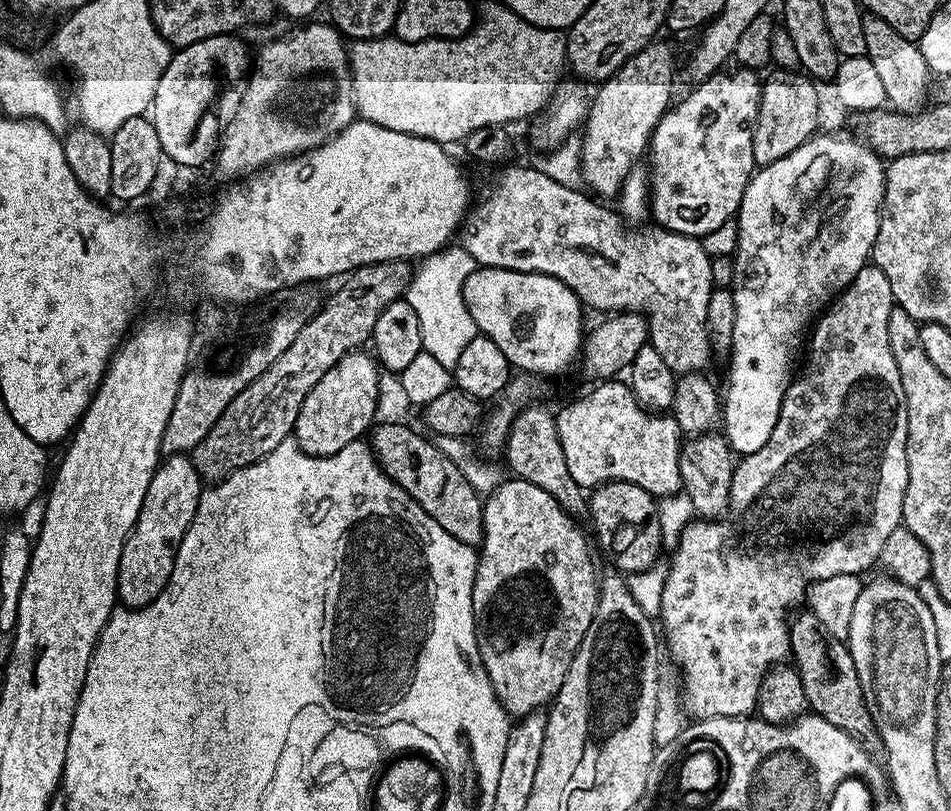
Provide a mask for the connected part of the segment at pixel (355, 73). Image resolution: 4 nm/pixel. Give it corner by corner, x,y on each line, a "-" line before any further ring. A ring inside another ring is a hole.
503,2
488,4
479,9
478,19
471,32
459,36
456,40
423,40
422,42
402,42
395,38
357,40
349,47
349,68
352,72
352,85
357,115
366,121
374,122
378,126
386,126
386,130
398,130
402,134
410,134
418,138
434,140
438,144
452,146
452,143
463,142
474,130
482,130
482,126
512,126
515,120
524,120
535,112
543,113
551,105
558,85
566,72
568,58
568,41
563,31
554,28
539,28
523,20
514,10
510,10

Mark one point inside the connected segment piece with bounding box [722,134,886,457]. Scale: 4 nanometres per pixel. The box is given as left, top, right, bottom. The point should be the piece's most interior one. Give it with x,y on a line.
808,222

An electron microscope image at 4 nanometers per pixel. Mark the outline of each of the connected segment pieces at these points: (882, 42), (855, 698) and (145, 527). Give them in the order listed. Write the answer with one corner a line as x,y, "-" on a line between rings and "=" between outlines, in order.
871,14
865,15
864,32
866,34
866,56
878,70
885,90
887,107
893,112
907,114
921,111
929,103
930,73
926,66
926,58
922,58
919,43
902,38
902,34
898,34
898,30
890,26
890,22
882,22
882,18
=
804,610
804,613
801,614
800,617
793,619
791,621
790,627
788,629
788,646
790,649
791,657
796,661
794,661
794,667
797,672
800,673
800,677
802,678
802,690
806,690
806,698
808,699
808,707
811,709
815,715
821,716
822,718
826,718
826,722
830,722
832,726
838,726
838,730
842,730
846,734
850,734
850,738
854,738
857,742
865,748
869,754
875,753
881,747
880,736
876,732
876,723
872,721
872,715
870,714
870,710
868,709
868,703
866,702
866,698
864,697
864,691
862,690
862,682
858,680
858,670
854,670
854,658
850,654
850,650
848,649
847,643
843,640
835,640
831,636
828,636
827,633
824,632
823,626
820,624
818,618
811,610
=
187,455
169,456
157,467
154,478
150,478
150,486
146,490
146,498
142,498
142,510
132,527
132,533
122,546
122,558
118,562
118,578
116,594
119,603
125,608
144,608
168,585
170,574
174,570
174,558
194,514
198,510
198,502
202,491
202,481
198,470
192,465

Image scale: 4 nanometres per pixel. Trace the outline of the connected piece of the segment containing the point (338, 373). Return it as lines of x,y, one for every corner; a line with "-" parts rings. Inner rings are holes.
367,351
346,354
306,394
294,429
296,445
311,456
333,456
346,446
361,439
373,427
380,402
382,369
375,357

